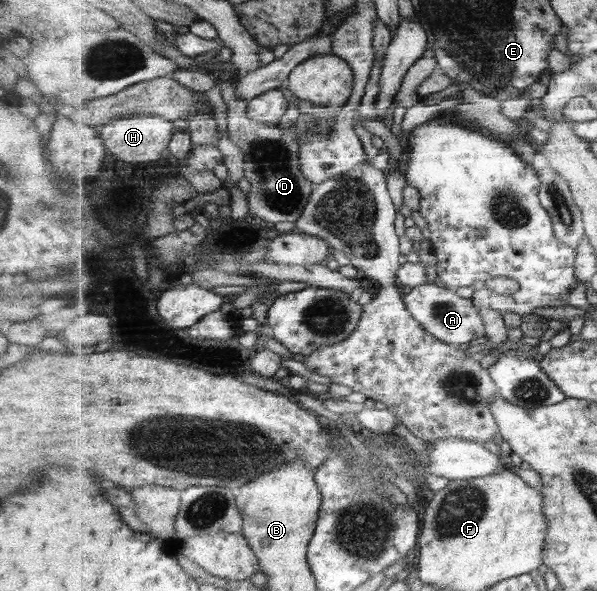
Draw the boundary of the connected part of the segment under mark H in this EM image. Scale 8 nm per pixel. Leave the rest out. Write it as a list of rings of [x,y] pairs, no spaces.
[[[135,114],[131,117],[121,117],[113,119],[105,125],[101,125],[100,137],[104,140],[109,154],[115,154],[119,160],[117,162],[131,162],[131,164],[144,164],[157,160],[163,150],[168,150],[168,145],[173,138],[175,129],[173,121],[166,118],[154,117],[153,115]]]

